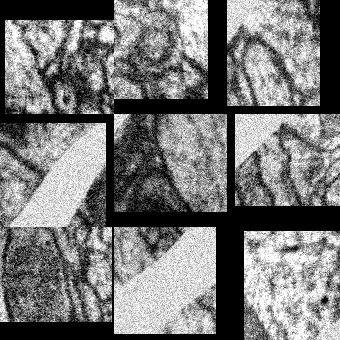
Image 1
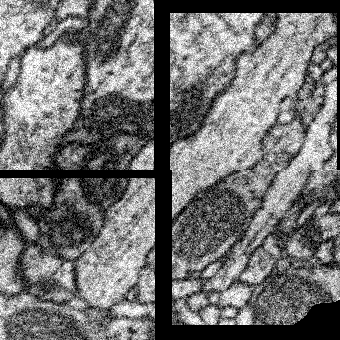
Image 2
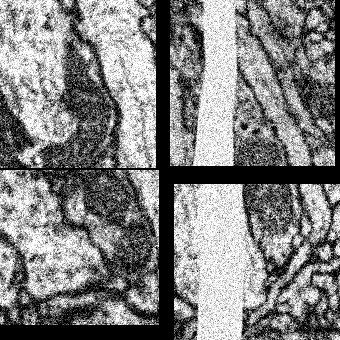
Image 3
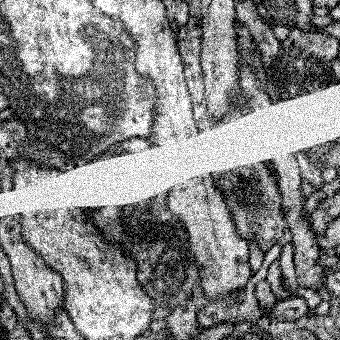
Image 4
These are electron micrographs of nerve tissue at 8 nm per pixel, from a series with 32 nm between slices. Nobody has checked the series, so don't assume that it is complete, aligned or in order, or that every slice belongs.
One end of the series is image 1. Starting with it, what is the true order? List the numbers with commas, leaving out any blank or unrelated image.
1, 2, 3, 4

